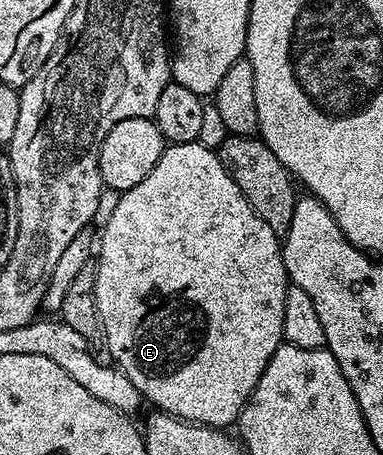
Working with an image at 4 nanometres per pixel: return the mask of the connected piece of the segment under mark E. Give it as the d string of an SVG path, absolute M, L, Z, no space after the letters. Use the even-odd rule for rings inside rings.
M199 141L169 144L164 154L154 163L154 171L138 183L138 187L123 190L117 199L113 215L102 227L98 237L98 256L94 261L96 267L96 306L100 316L103 344L108 344L107 356L138 387L141 398L145 402L153 401L155 408L161 413L169 413L180 417L183 421L195 421L197 425L228 427L235 422L244 410L244 404L254 391L262 371L266 371L266 363L274 355L274 351L284 341L284 304L289 287L288 272L284 270L284 254L281 238L250 207L246 195L234 183L234 179L226 171L219 159L217 150L207 149Z

